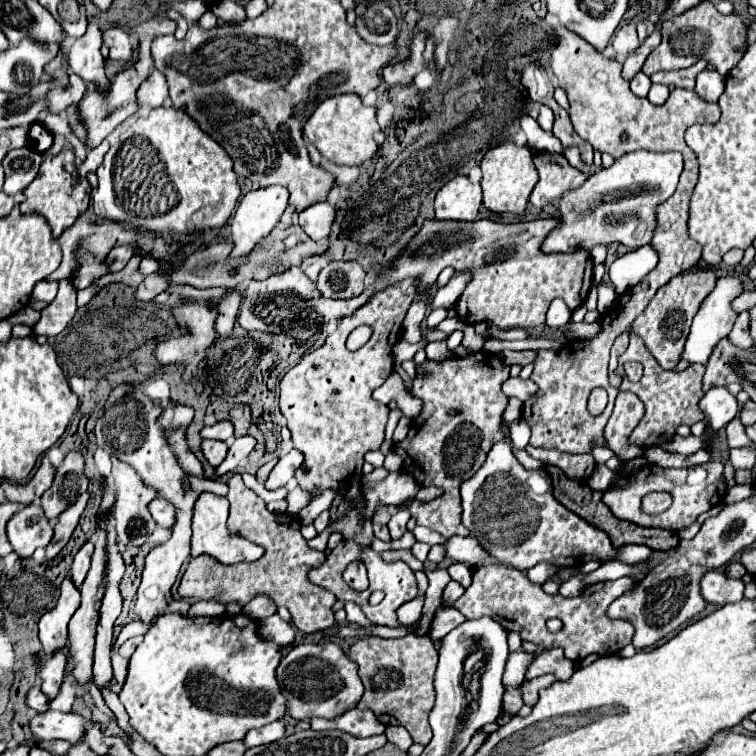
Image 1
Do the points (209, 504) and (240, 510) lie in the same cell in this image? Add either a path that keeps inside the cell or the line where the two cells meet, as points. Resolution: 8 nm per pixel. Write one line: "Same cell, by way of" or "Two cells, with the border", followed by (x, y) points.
Two cells, with the border (233, 564), (256, 562), (261, 559), (264, 549), (253, 541), (248, 541), (247, 537), (241, 536), (238, 532), (229, 530), (230, 504), (226, 497)

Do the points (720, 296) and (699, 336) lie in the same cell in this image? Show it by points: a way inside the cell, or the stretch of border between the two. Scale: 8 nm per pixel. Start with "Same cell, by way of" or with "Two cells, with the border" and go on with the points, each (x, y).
Same cell, by way of (712, 316)

